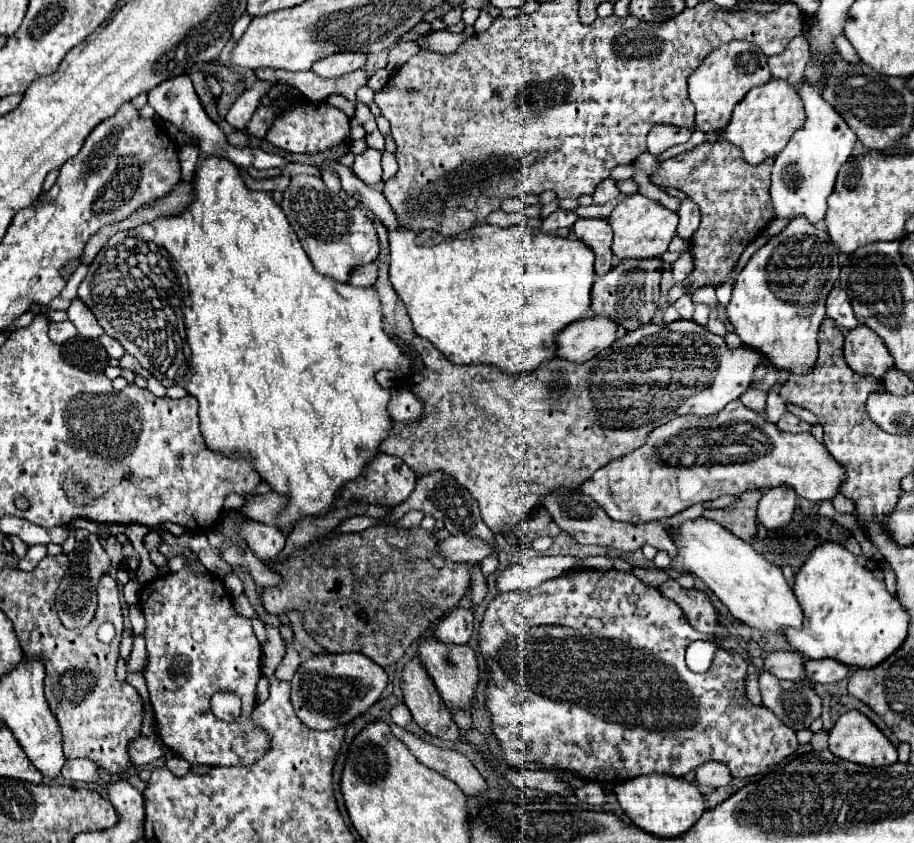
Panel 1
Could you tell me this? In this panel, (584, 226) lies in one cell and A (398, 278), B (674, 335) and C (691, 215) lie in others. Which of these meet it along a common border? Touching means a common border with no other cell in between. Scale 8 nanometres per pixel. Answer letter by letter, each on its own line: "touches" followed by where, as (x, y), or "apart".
A: touches (589, 249)
B: apart
C: apart

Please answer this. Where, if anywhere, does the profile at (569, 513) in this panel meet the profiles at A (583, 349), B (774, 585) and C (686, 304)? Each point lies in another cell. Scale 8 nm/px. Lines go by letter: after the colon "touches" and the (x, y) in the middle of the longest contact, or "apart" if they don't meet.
A: apart
B: touches (671, 541)
C: apart

